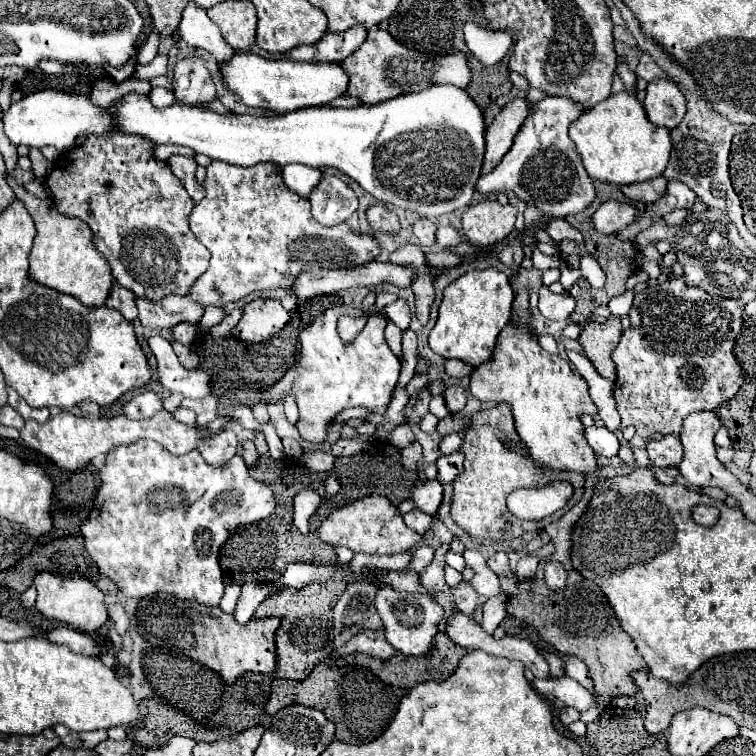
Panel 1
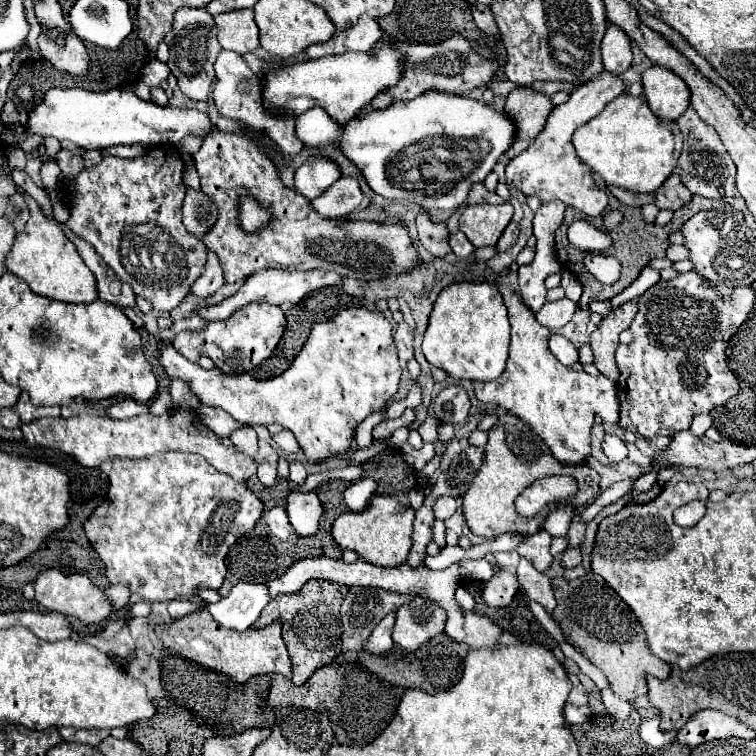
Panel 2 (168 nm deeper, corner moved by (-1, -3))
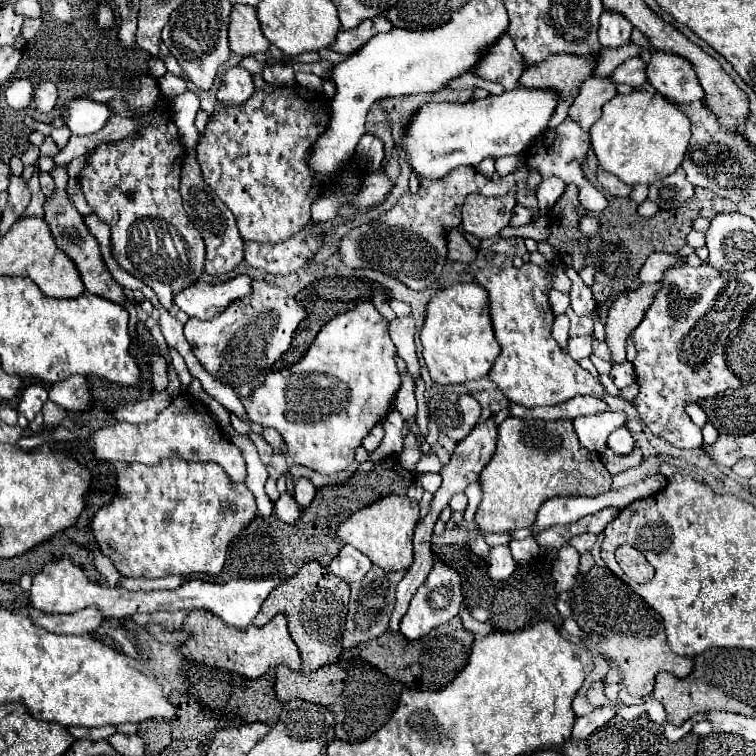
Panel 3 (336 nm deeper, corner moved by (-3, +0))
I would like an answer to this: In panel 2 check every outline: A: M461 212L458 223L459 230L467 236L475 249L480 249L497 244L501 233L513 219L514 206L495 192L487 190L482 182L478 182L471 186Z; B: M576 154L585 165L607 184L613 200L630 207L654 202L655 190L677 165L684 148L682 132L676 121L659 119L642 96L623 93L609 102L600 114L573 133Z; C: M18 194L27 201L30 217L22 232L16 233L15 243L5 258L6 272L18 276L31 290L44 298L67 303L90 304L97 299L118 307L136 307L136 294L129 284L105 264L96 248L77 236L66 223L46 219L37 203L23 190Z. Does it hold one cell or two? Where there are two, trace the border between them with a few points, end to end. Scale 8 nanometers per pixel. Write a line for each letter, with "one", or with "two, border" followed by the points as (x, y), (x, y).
A: two, border (505, 202), (500, 204), (483, 202), (466, 204), (464, 206)
B: two, border (607, 185), (618, 185), (621, 188), (632, 191), (653, 193)
C: two, border (58, 222), (59, 228), (73, 244), (77, 254), (94, 276), (98, 298)

